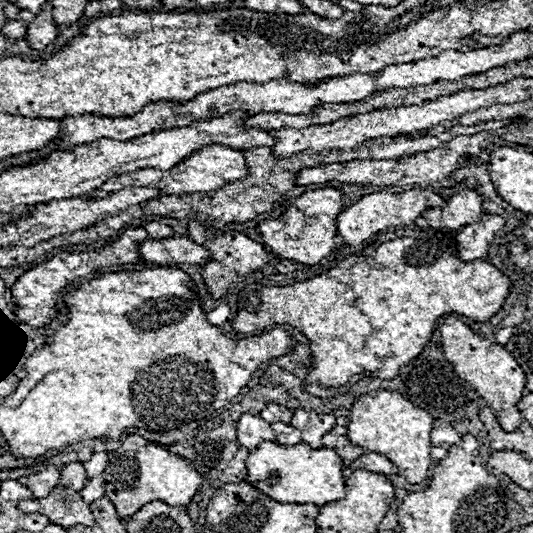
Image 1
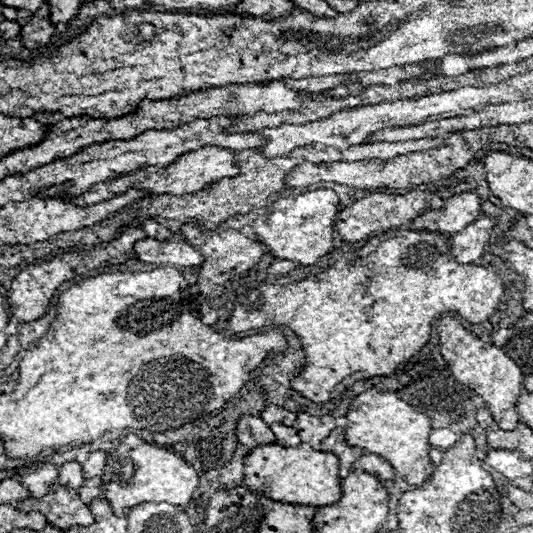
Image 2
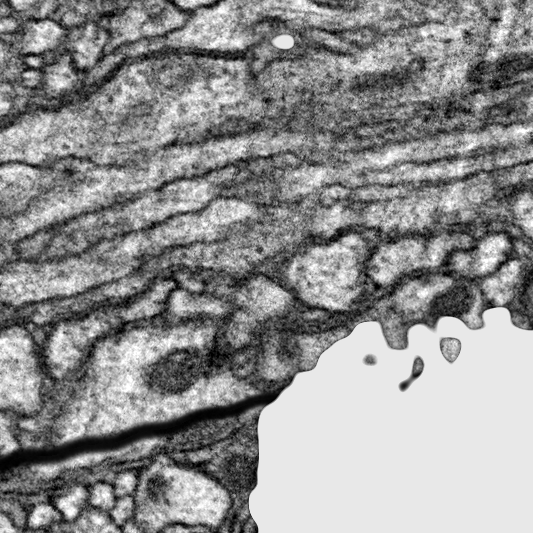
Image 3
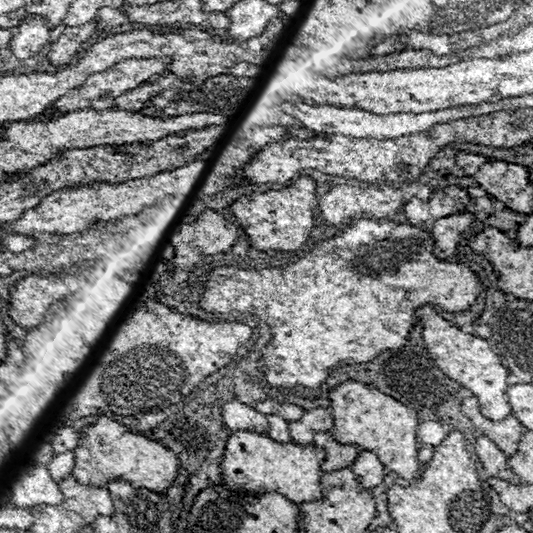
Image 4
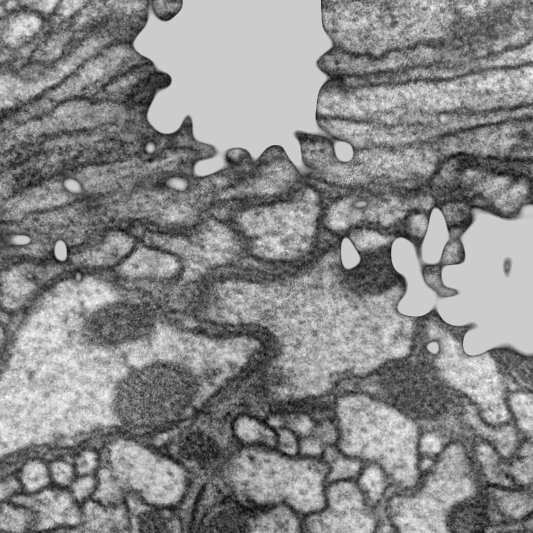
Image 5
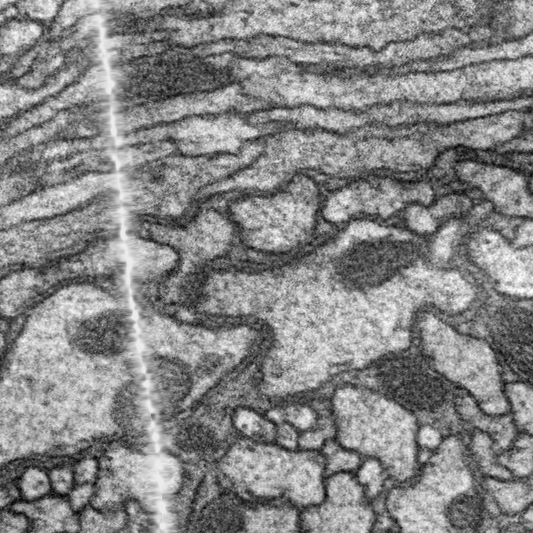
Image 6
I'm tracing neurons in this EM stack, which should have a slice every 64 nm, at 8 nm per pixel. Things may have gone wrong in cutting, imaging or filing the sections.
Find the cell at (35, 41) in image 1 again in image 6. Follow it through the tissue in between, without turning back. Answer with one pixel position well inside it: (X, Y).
(15, 36)

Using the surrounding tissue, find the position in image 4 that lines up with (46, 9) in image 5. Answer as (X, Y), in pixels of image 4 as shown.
(51, 19)

